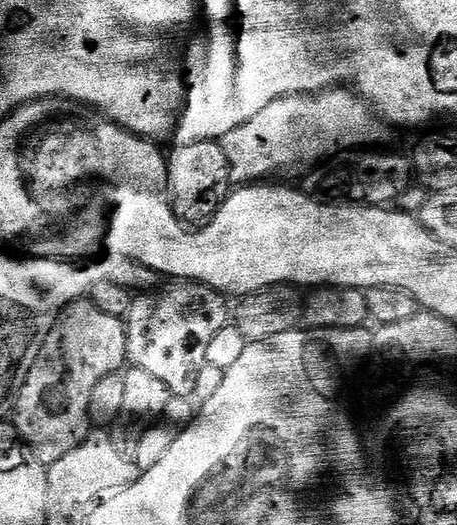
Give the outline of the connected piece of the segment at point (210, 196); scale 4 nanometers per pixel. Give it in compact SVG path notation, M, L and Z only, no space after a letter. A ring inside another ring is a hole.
M204 141L194 145L183 145L176 150L177 158L171 161L171 200L178 217L190 227L205 227L214 220L219 206L229 193L229 181L233 177L233 168L229 156L221 141Z

